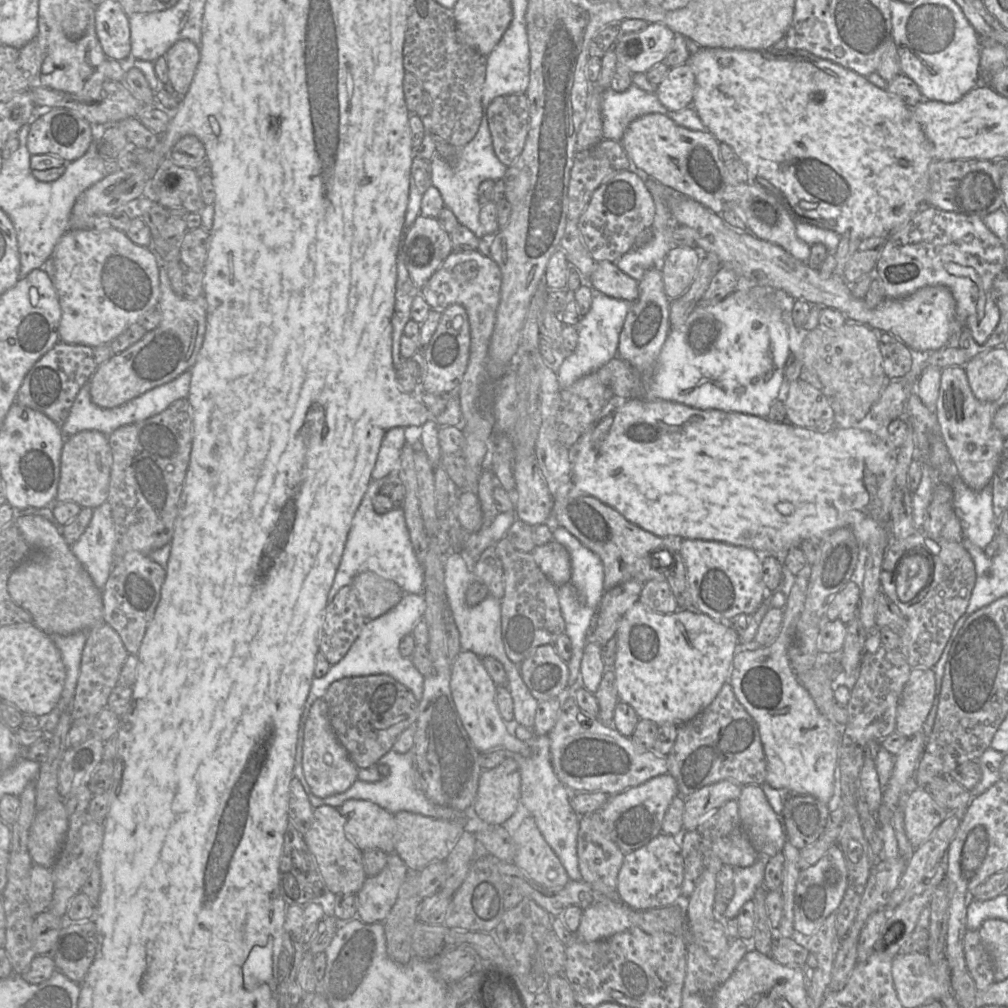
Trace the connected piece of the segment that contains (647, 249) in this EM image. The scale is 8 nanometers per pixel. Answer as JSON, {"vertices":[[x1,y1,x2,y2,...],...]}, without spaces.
{"vertices":[[644,177,655,204,655,218,651,226,651,240,640,247,633,247,616,262,616,266,636,281,652,269,662,269,664,260,673,248,669,242,669,224,672,215,667,205,667,197,674,192,651,177]]}

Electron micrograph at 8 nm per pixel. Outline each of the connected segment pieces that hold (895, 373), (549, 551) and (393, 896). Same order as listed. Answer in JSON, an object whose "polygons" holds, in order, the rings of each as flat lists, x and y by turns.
{"polygons":[[[872,328,876,334,883,359,883,368,889,381,901,380,912,369,910,348,890,333]],[[555,542,536,546,531,552,543,574,556,586,562,586,571,579,571,561,566,548]],[[397,853,388,854,383,870,367,877,357,892,356,916,364,923,383,923,395,904,409,869]]]}

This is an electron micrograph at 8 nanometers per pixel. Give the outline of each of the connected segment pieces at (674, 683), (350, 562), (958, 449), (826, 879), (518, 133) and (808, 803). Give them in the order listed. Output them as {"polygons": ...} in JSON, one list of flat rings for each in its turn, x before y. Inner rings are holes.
{"polygons":[[[640,601,636,602,621,619,617,632,617,656,613,666,616,689,619,701,629,704,636,712,641,720,649,720,654,722,657,726,665,724,681,725,686,723,698,714,700,714,706,707,708,707,720,692,722,686,730,680,733,668,733,661,737,649,739,649,739,633,735,628,709,617,706,614,698,612,694,609,679,609,672,614,662,614,648,609]],[[371,483,355,512,352,525,345,543,342,557,327,596,328,604,332,603,338,591,352,584,353,579,363,571,371,571,384,579,395,582,406,594,424,594,423,565,418,561,410,540,402,507,393,508,385,514,378,514,373,508,373,498,379,494,381,483]],[[964,366,942,369,940,390,934,411,960,478,975,491,980,491,991,484,1002,456,1006,438,993,424,993,417,998,407,998,403,985,403,974,395]],[[838,844,832,845,827,853,814,865,801,870,794,894,794,930,812,936,824,920,836,912,848,883,848,872,844,854]],[[526,94,503,95,493,99,488,110,488,125,495,155,506,167,511,166,522,153,529,131,529,102]],[[789,795,783,804,782,822,787,840,801,850,819,840,831,806,809,795]]]}

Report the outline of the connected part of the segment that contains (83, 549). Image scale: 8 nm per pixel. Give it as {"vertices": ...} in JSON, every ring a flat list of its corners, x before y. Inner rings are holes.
{"vertices":[[106,501,93,509,92,518,71,551,87,571,95,586,103,589,114,565,115,527]]}

